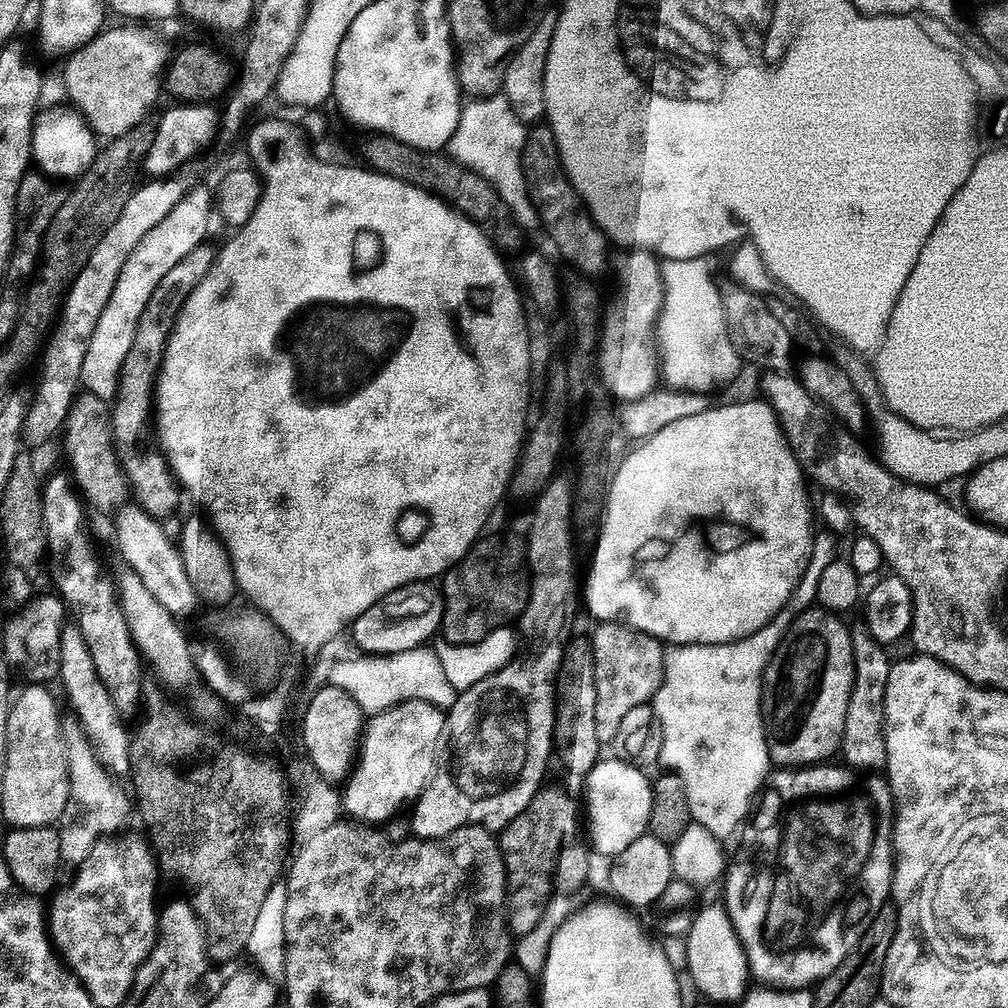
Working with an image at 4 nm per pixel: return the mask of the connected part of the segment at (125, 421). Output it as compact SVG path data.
M205 242L194 246L182 262L177 262L158 286L154 286L154 294L150 294L150 302L146 302L146 310L142 310L138 330L135 334L134 346L124 363L120 377L120 389L114 398L112 414L112 430L116 447L122 453L122 463L128 474L131 491L145 512L161 514L172 512L180 504L181 485L177 474L170 467L167 455L152 441L148 435L154 432L153 408L157 392L157 381L164 365L168 343L180 317L180 311L190 298L195 287L206 278L210 266L214 266L217 249Z

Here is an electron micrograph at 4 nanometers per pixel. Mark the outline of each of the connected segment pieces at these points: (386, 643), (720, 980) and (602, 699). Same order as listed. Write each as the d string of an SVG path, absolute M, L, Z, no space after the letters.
M428 582L407 584L370 606L370 610L366 610L366 614L359 616L350 626L352 640L361 648L359 651L364 654L390 656L395 652L427 645L440 631L444 609L441 589L431 588L432 586Z
M723 903L708 904L699 913L695 913L692 925L686 933L684 956L688 959L688 972L696 983L696 988L708 1000L716 1004L732 1004L745 999L750 985L748 955L740 945L738 934L728 917L727 907Z
M600 622L590 632L594 650L594 686L597 690L595 701L595 729L601 746L613 743L618 734L622 718L626 718L634 706L649 703L655 696L664 677L665 645L656 637L630 628L627 624Z

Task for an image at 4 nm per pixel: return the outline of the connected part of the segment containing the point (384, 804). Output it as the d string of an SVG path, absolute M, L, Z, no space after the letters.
M404 698L401 704L396 704L393 708L388 708L385 712L380 712L377 716L369 715L367 717L366 723L362 729L362 735L358 740L358 755L355 757L354 762L356 762L356 769L352 772L352 777L344 784L344 792L342 791L342 808L346 813L349 812L356 820L365 820L368 824L377 824L377 826L383 825L385 822L393 819L397 815L396 812L399 810L403 804L411 805L413 801L419 797L420 793L423 792L424 787L427 786L429 780L432 779L433 772L436 771L436 758L438 755L438 749L440 746L440 737L444 734L444 718L445 713L443 711L439 712L434 705L431 704L431 699L428 698Z

